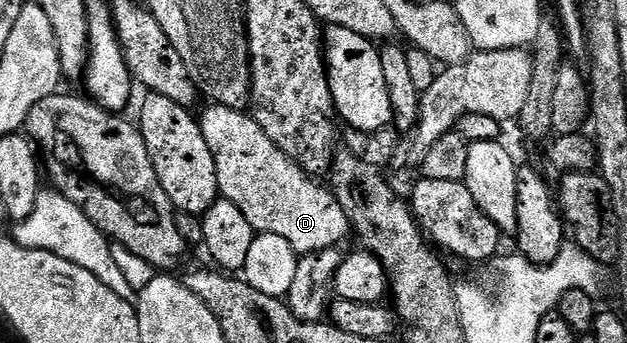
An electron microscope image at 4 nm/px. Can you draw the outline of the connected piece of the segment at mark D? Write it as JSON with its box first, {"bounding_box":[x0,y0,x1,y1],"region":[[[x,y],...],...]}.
{"bounding_box":[200,105,352,256],"region":[[[217,105],[207,106],[207,111],[200,115],[200,122],[202,125],[202,132],[204,133],[204,141],[208,141],[208,149],[212,149],[212,157],[216,161],[216,177],[218,178],[218,194],[221,198],[232,201],[242,213],[244,217],[248,217],[248,225],[252,225],[255,232],[266,232],[268,234],[276,234],[279,237],[284,237],[292,245],[299,256],[307,255],[308,253],[316,253],[317,251],[323,251],[329,247],[338,247],[342,245],[342,242],[346,238],[351,238],[352,228],[350,225],[350,218],[344,213],[344,209],[340,205],[340,201],[334,196],[333,191],[330,190],[329,186],[323,185],[322,187],[317,178],[307,175],[304,169],[300,169],[300,165],[296,165],[283,153],[275,143],[270,140],[268,133],[264,133],[264,129],[260,129],[260,125],[254,119],[253,114],[247,113],[246,111],[233,111],[227,107],[220,107]]]}

